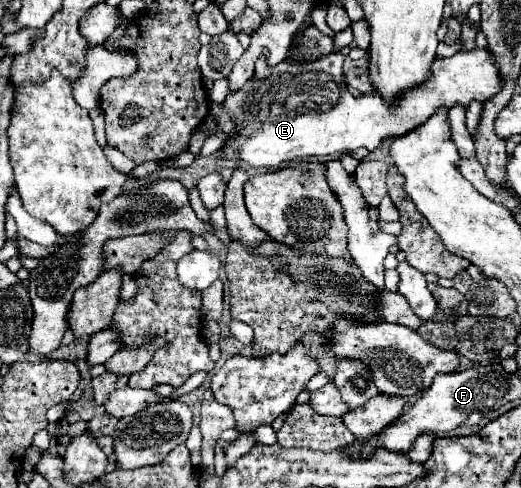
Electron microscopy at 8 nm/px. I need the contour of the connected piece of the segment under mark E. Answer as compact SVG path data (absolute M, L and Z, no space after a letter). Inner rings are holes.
M473 48L469 52L457 52L451 58L437 58L431 64L431 78L423 84L401 92L391 104L383 100L379 92L369 92L355 98L341 80L341 70L335 70L335 64L343 64L345 56L341 52L327 54L311 64L291 64L281 62L277 68L265 68L265 58L261 56L255 64L255 76L245 84L241 92L229 94L223 106L233 114L235 134L227 140L223 156L227 160L241 160L255 168L279 168L287 160L307 158L307 156L329 156L337 152L351 152L357 148L367 148L369 152L381 148L389 138L405 136L421 124L425 124L439 108L453 108L455 104L467 108L475 102L489 102L503 88L503 78L495 66L495 60L487 48Z

